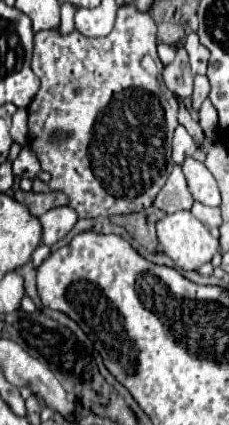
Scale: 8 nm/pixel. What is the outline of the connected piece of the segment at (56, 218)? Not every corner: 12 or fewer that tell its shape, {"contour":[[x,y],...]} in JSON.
{"contour":[[71,206],[45,212],[41,242],[53,246],[77,222]]}

